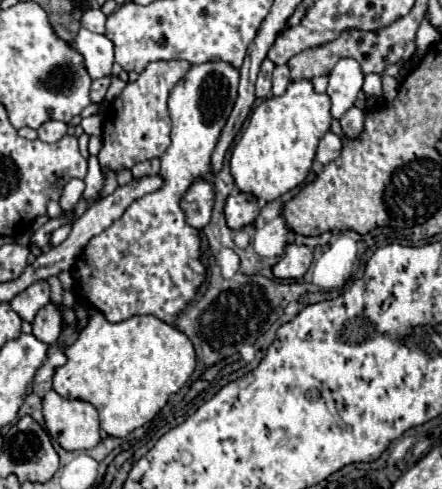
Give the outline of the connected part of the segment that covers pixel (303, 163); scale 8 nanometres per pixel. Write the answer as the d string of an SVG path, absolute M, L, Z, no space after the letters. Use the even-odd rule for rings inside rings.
M309 80L291 82L283 96L273 96L267 102L263 100L251 114L249 126L245 128L241 140L235 144L231 154L231 174L235 178L235 184L241 192L251 192L257 198L269 202L279 198L281 194L293 190L295 186L303 184L311 170L311 162L315 158L317 142L319 138L329 132L331 124L331 98L327 94L319 94L313 90L313 84Z

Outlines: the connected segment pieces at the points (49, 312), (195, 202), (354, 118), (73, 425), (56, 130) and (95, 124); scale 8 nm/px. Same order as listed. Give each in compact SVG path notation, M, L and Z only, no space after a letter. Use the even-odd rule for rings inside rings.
M49 302L39 310L39 314L33 320L33 336L37 336L45 344L55 344L63 328L63 316L57 304Z
M199 180L195 182L181 198L181 210L185 212L185 220L189 226L201 230L207 226L213 208L213 186L211 182Z
M351 106L351 110L347 110L347 114L343 114L339 118L341 128L343 128L343 134L355 138L363 130L363 120L365 120L365 112L359 110L357 106Z
M55 390L43 396L43 416L49 434L65 450L89 450L99 444L99 414L83 400L61 398Z
M51 120L51 122L45 122L43 126L39 126L39 140L43 142L57 142L65 136L67 132L67 124L65 122L59 122L59 120Z
M89 116L89 118L83 118L81 122L81 128L85 130L85 134L95 134L95 136L101 136L101 116Z

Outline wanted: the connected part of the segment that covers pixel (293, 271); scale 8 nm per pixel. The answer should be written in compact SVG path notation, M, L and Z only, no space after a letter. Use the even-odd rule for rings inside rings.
M289 244L279 262L273 266L273 274L281 280L299 280L307 272L309 264L313 260L313 254L307 246Z

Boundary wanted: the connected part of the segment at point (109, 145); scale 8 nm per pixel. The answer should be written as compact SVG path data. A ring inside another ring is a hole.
M149 62L135 82L127 82L123 92L107 106L103 122L103 148L99 152L101 168L133 168L137 162L161 158L171 144L171 120L167 114L167 96L171 88L187 74L189 62Z

